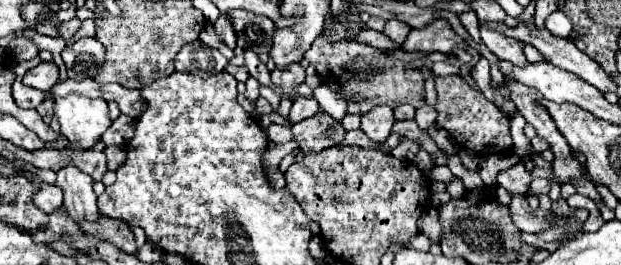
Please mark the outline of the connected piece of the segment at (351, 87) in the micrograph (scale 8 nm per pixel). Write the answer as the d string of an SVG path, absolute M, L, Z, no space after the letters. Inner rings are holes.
M323 34L305 52L305 60L311 66L315 66L317 74L321 76L321 82L325 82L329 88L333 88L341 98L349 102L347 114L365 114L365 110L371 110L381 104L387 104L391 108L397 108L401 104L411 104L413 108L421 108L425 104L421 70L407 68L405 62L387 58L385 52L379 48L351 40L329 42L329 38L325 38ZM351 94L361 94L367 102L355 104L349 100Z

